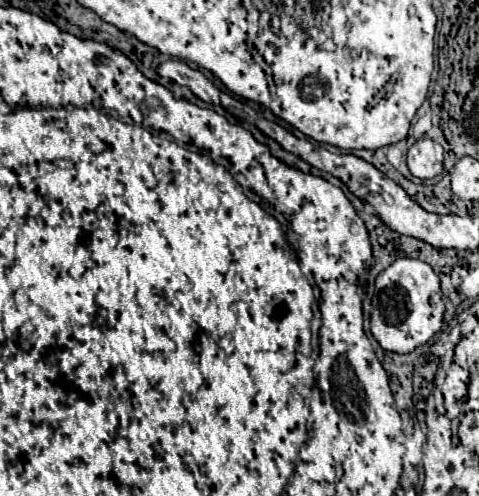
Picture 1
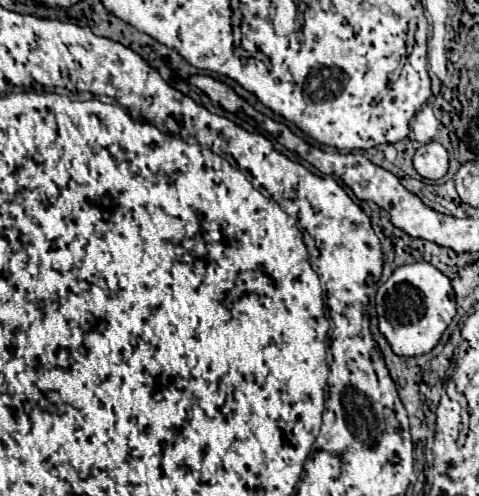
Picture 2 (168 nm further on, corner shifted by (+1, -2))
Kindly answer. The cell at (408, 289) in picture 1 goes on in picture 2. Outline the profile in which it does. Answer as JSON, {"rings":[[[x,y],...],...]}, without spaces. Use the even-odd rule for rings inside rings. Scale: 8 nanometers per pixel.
{"rings":[[[416,262],[398,266],[376,294],[378,328],[398,356],[430,352],[456,316],[456,300],[450,280],[432,264]]]}

